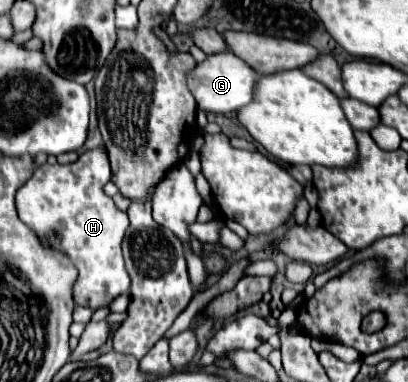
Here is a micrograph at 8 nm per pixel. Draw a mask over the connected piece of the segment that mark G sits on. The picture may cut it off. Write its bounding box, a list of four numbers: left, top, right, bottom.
[186,51,256,113]

